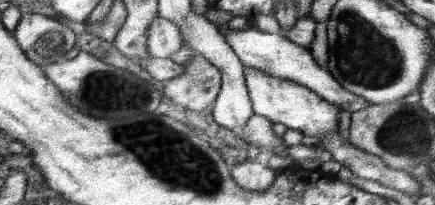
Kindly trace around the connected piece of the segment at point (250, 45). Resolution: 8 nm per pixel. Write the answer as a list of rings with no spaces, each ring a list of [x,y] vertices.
[[[227,24],[222,27],[221,30],[218,27],[219,33],[226,37],[226,42],[232,47],[245,68],[256,68],[256,70],[262,70],[274,78],[292,80],[292,82],[302,84],[302,86],[313,90],[317,96],[338,105],[342,111],[354,112],[371,104],[370,101],[344,90],[327,69],[323,69],[316,63],[308,47],[294,44],[282,34],[270,34],[270,32],[262,32],[262,30],[257,30],[254,27],[238,33],[232,33],[227,28]]]

